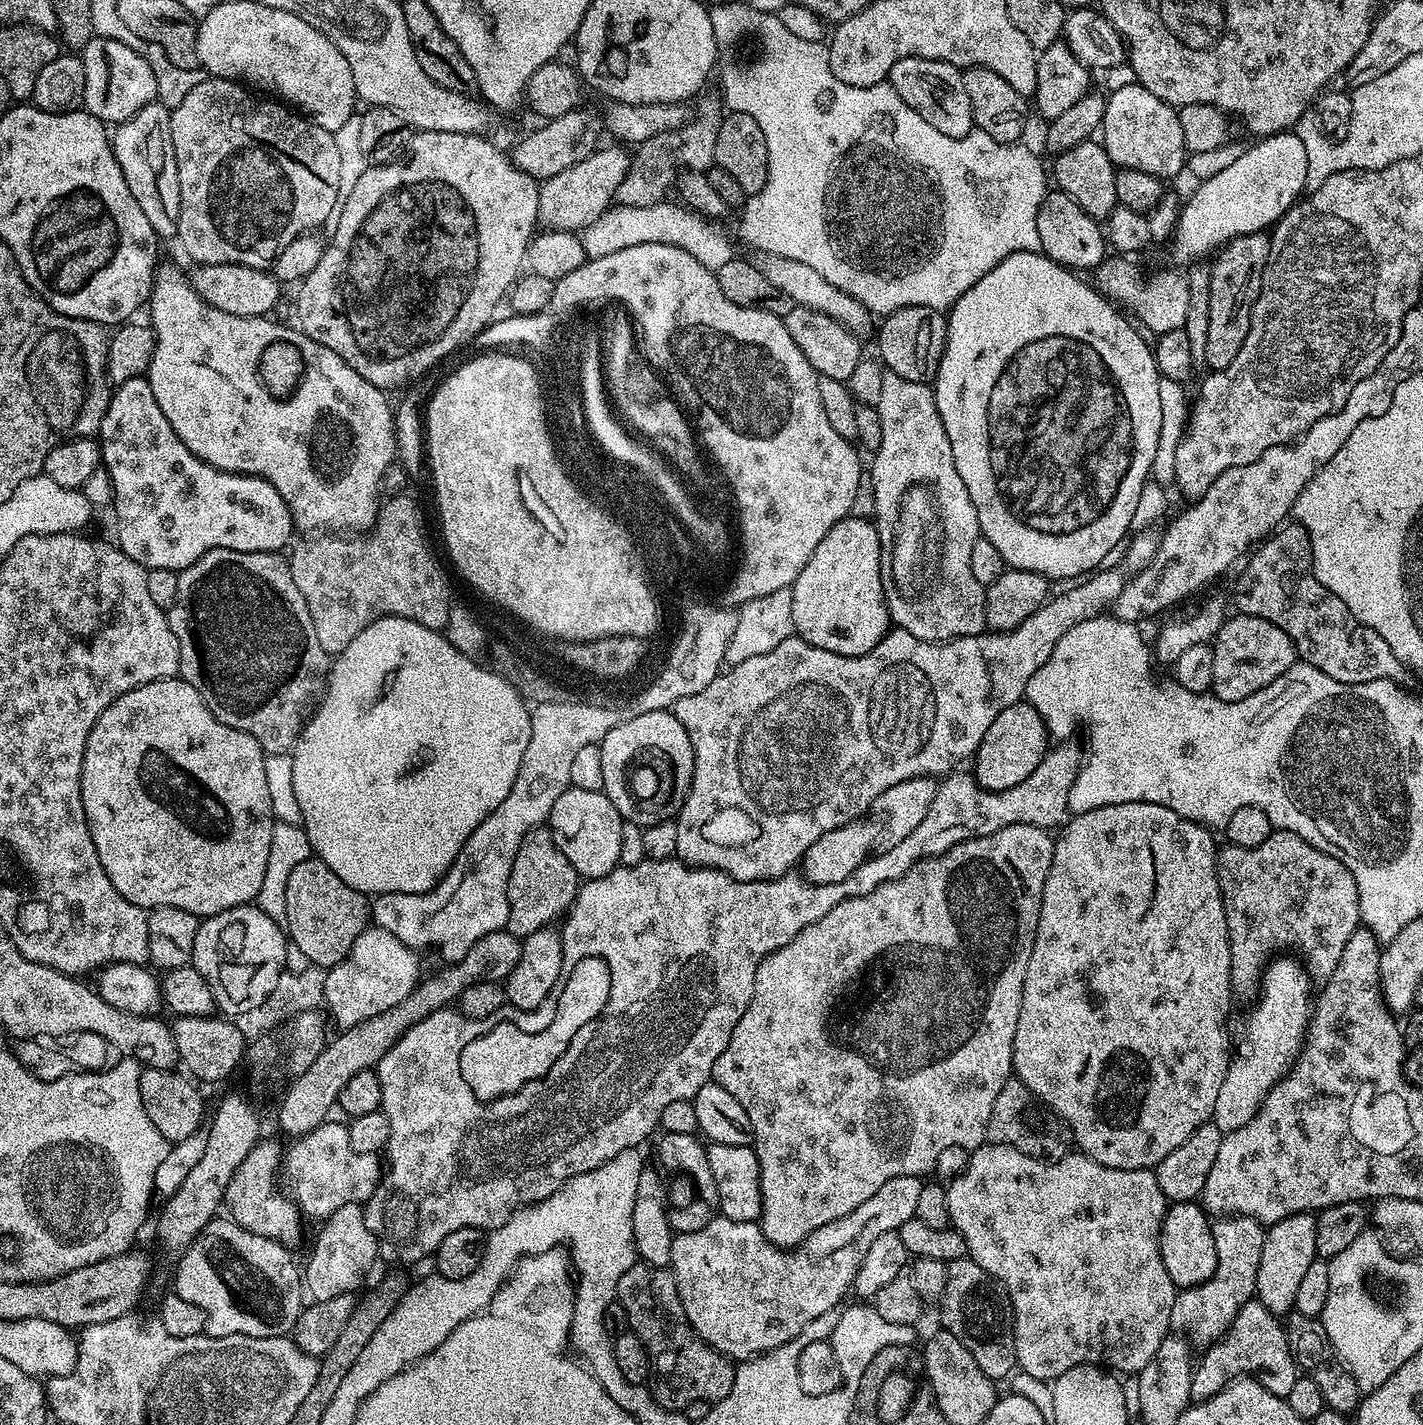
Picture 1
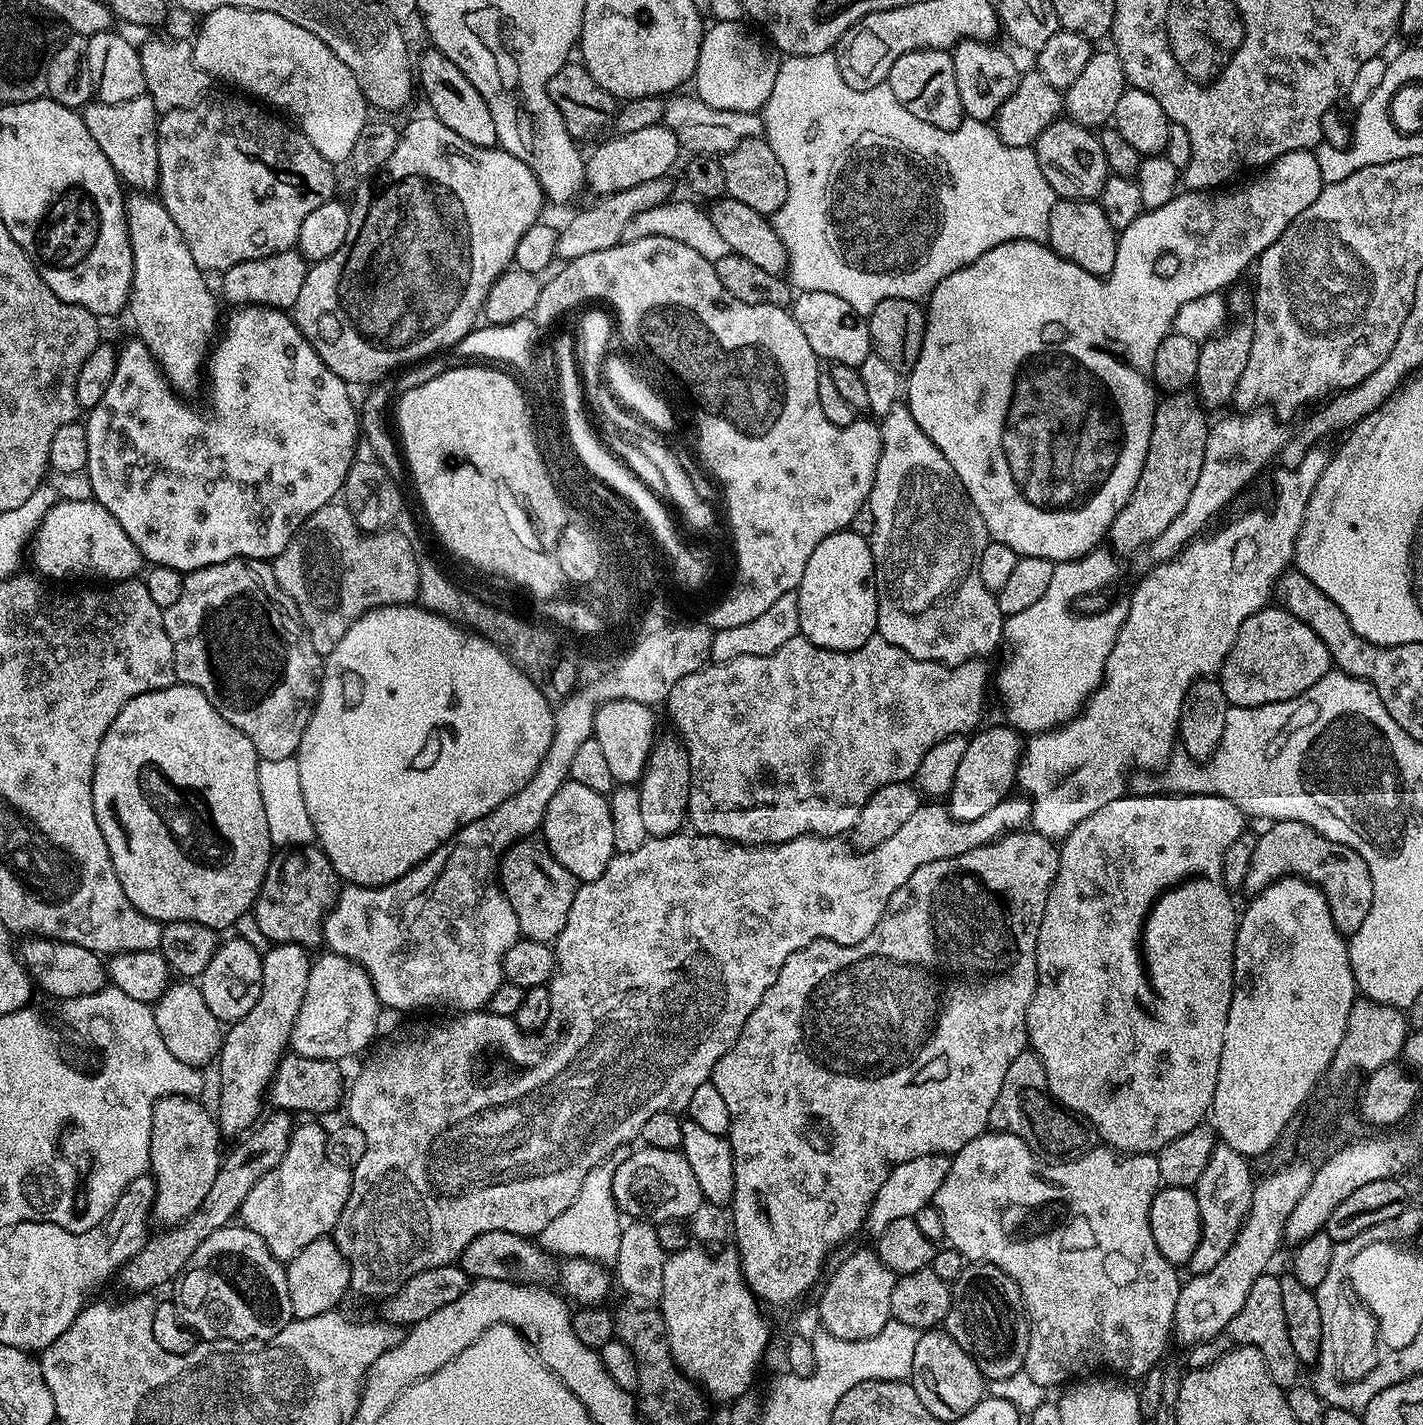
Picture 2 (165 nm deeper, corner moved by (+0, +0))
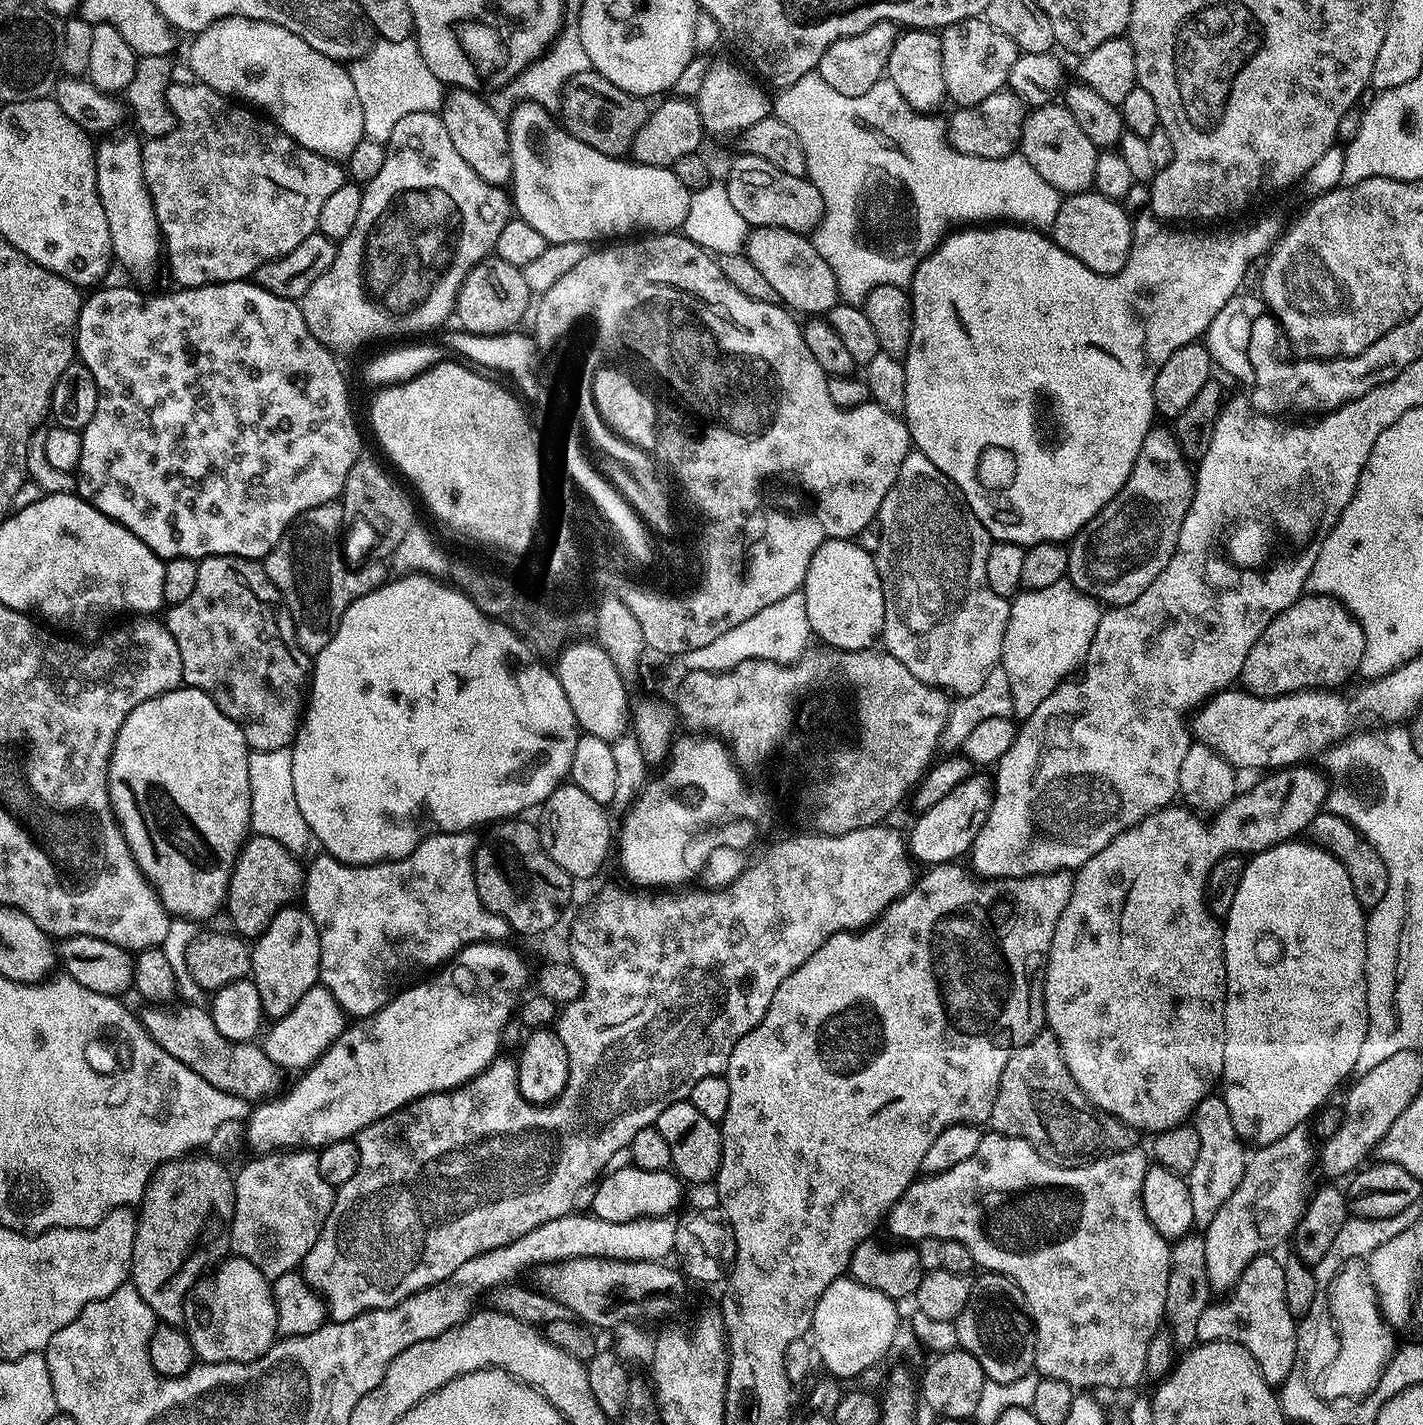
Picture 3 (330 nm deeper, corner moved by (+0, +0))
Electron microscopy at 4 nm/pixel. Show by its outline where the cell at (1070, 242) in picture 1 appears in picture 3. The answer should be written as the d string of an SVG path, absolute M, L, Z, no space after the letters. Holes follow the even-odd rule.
M1089 190L1086 192L1077 192L1068 194L1060 201L1058 218L1054 218L1050 229L1050 238L1066 254L1078 258L1082 266L1094 270L1100 276L1117 276L1126 266L1128 261L1128 252L1132 249L1132 226L1133 217L1124 213L1125 205L1123 203L1111 200L1102 195L1101 192Z

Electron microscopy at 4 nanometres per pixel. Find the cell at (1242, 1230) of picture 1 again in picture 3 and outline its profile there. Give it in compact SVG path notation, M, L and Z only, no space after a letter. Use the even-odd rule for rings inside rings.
M1210 1094L1200 1102L1190 1123L1198 1130L1202 1147L1198 1150L1198 1162L1194 1162L1194 1170L1188 1172L1186 1179L1190 1202L1194 1206L1194 1225L1197 1229L1207 1230L1216 1212L1228 1201L1238 1182L1242 1182L1248 1156L1244 1152L1245 1141L1234 1130L1234 1122L1230 1118L1230 1110L1226 1110L1223 1095Z

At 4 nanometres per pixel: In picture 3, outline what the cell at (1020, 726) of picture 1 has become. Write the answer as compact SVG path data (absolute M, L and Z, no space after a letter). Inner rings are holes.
M979 774L967 776L960 784L942 798L942 802L934 802L925 812L919 813L915 818L916 825L912 828L910 836L910 852L917 861L924 866L934 864L947 864L961 859L960 855L967 853L976 840L978 830L988 817L988 807L992 805L994 784ZM920 859L920 860L919 860Z

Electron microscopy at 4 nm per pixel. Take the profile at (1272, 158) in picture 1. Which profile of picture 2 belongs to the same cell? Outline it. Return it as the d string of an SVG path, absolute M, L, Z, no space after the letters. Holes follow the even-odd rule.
M1294 150L1290 154L1282 154L1259 173L1260 180L1252 180L1241 188L1229 187L1227 190L1209 190L1206 192L1181 191L1166 206L1147 209L1130 226L1119 233L1116 241L1116 261L1114 270L1106 278L1101 278L1074 266L1074 262L1063 260L1051 248L1034 240L1011 240L1005 244L994 246L994 250L986 250L982 258L968 264L962 270L954 270L932 291L926 301L928 325L924 331L922 354L918 354L918 362L906 376L906 407L914 414L914 422L922 426L924 433L942 450L946 462L954 466L954 474L962 482L968 496L974 502L978 514L982 514L982 522L986 522L986 530L991 539L1010 546L1017 557L1033 556L1046 558L1053 562L1077 560L1080 556L1093 551L1099 540L1108 535L1108 527L1118 518L1122 506L1130 498L1134 486L1138 482L1138 474L1142 474L1142 462L1146 462L1146 450L1150 446L1152 423L1158 403L1158 392L1152 383L1152 367L1154 354L1162 342L1172 331L1172 323L1186 302L1194 302L1194 298L1202 298L1202 294L1220 292L1227 289L1244 271L1251 269L1259 261L1262 253L1271 246L1318 198L1324 189L1324 179L1318 170L1315 151Z

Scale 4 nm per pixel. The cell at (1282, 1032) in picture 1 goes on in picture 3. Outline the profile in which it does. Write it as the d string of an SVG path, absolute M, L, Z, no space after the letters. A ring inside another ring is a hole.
M1285 842L1275 844L1272 848L1257 851L1256 856L1247 861L1241 881L1238 882L1237 893L1234 894L1233 905L1223 921L1224 929L1224 961L1226 962L1226 1006L1224 1007L1224 1074L1222 1077L1222 1095L1226 1102L1226 1110L1230 1110L1230 1118L1234 1122L1234 1130L1245 1141L1257 1140L1263 1146L1290 1134L1290 1130L1300 1128L1303 1120L1308 1120L1327 1100L1328 1095L1347 1078L1356 1072L1358 1053L1362 1051L1362 1042L1368 1033L1368 995L1366 994L1366 974L1364 959L1366 958L1366 923L1365 909L1361 908L1354 886L1348 877L1344 864L1338 862L1328 853L1311 842L1296 844Z

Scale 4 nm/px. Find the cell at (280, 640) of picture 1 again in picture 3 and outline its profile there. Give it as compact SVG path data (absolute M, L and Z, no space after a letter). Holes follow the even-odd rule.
M228 556L204 557L196 566L194 590L190 590L190 594L186 594L186 598L182 602L171 605L171 607L167 609L168 620L166 619L166 627L178 646L178 654L180 655L182 670L184 671L183 683L187 685L187 687L202 690L219 706L222 710L222 714L226 714L230 719L235 720L236 723L243 728L244 737L251 751L265 752L266 750L288 748L296 738L296 732L300 728L302 713L306 708L306 689L310 684L310 656L307 656L307 654L300 649L300 644L296 641L296 639L298 639L298 633L296 627L292 624L292 617L288 615L288 609L284 606L284 601L264 600L264 598L260 598L260 602L254 600L254 598L250 596L250 592L248 592L248 590L252 590L252 586L248 584L246 576L240 576L238 568L236 568L236 576L234 576L234 568L232 568L230 564L232 564L232 562L228 562Z

